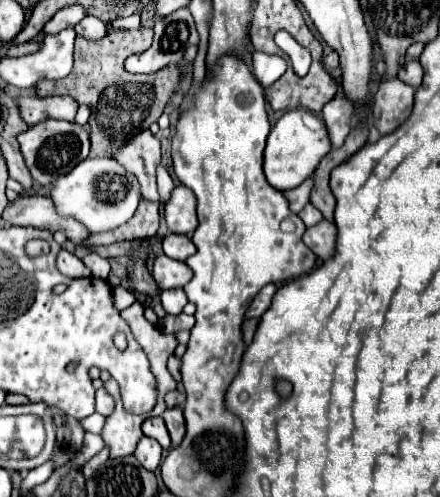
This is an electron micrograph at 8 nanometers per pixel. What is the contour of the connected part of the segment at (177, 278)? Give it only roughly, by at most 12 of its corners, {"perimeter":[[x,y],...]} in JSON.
{"perimeter":[[159,255],[153,279],[159,289],[175,289],[191,281],[183,261]]}

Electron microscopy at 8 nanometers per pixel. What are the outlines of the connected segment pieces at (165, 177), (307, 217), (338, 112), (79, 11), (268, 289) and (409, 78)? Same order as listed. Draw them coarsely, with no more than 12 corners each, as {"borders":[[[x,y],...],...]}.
{"borders":[[[157,165],[157,185],[161,203],[171,195],[173,179],[163,167]],[[311,203],[299,213],[307,227],[323,221],[319,209]],[[331,99],[321,117],[331,149],[339,149],[349,135],[351,105]],[[69,5],[55,13],[43,27],[45,33],[59,33],[75,27],[87,15],[83,5]],[[265,285],[247,309],[247,319],[261,317],[271,307],[275,287]],[[407,61],[397,77],[417,89],[423,81],[419,61]]]}

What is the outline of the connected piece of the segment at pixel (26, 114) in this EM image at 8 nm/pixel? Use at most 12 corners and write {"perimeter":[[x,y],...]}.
{"perimeter":[[19,97],[23,121],[43,119],[75,123],[71,97]]}

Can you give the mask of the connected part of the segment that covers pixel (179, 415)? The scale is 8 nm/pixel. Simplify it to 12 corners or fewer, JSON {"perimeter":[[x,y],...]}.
{"perimeter":[[179,407],[163,413],[171,435],[171,447],[177,447],[185,435],[185,419]]}

